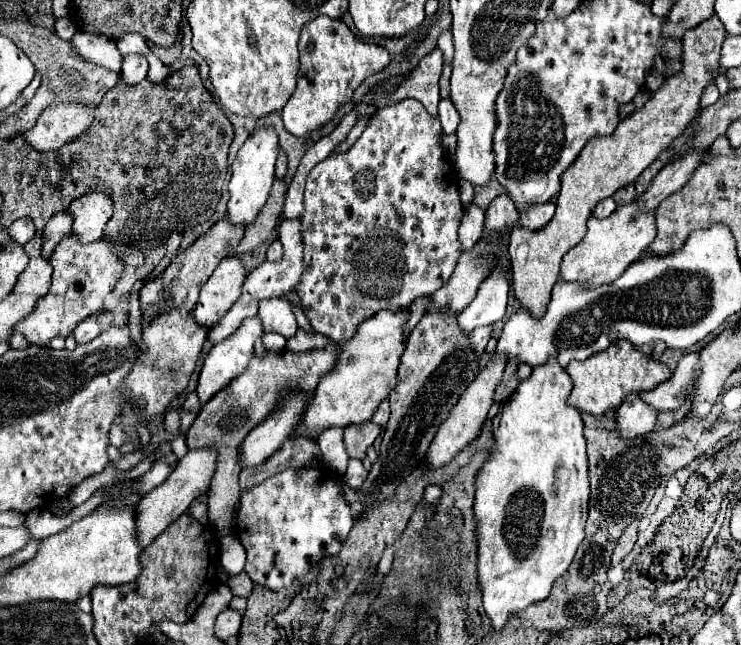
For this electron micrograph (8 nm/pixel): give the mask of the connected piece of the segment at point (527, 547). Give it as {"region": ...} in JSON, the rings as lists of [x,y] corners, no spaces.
{"region":[[[547,361],[547,365],[535,367],[531,377],[519,383],[515,393],[503,403],[499,417],[493,419],[497,451],[491,453],[477,475],[473,509],[477,519],[483,607],[495,629],[501,629],[511,613],[523,611],[549,595],[553,581],[567,573],[585,535],[583,527],[589,511],[587,453],[581,411],[567,405],[571,389],[573,381],[569,373],[557,361]]]}

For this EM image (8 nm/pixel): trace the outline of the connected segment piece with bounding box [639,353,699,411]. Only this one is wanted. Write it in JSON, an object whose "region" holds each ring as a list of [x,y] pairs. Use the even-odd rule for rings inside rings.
{"region":[[[687,353],[681,357],[675,373],[669,377],[669,381],[657,385],[653,391],[643,391],[639,397],[655,407],[657,411],[675,411],[683,405],[683,397],[689,389],[689,385],[695,381],[695,369],[699,363],[697,353]]]}

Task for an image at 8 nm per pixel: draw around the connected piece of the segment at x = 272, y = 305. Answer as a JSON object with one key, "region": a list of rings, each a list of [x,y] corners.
{"region":[[[283,297],[263,299],[259,303],[257,315],[261,319],[265,333],[275,331],[275,333],[281,333],[285,339],[289,339],[297,331],[297,321],[295,321],[295,315],[291,311],[291,303]]]}

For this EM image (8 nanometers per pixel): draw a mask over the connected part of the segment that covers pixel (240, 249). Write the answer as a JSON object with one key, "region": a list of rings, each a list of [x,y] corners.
{"region":[[[275,179],[267,205],[263,207],[263,211],[259,213],[259,217],[253,221],[253,225],[247,225],[245,237],[241,239],[241,243],[237,245],[237,249],[231,255],[241,255],[245,251],[251,251],[251,249],[259,247],[263,241],[269,239],[269,235],[273,233],[273,229],[279,223],[285,191],[287,191],[287,183],[283,179]]]}

